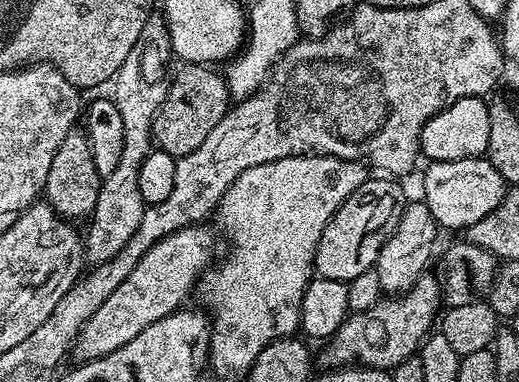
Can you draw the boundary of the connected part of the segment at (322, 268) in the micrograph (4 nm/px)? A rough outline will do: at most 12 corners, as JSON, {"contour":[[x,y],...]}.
{"contour":[[366,177],[317,245],[313,269],[348,284],[376,267],[402,205]]}

